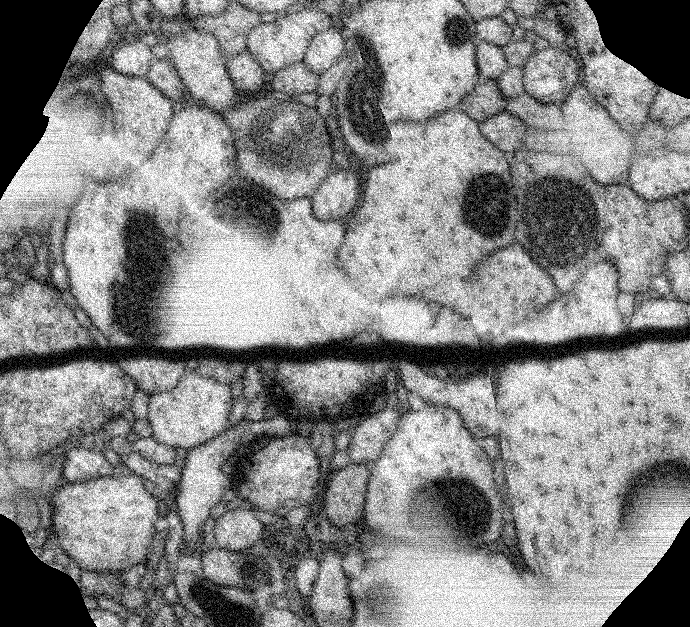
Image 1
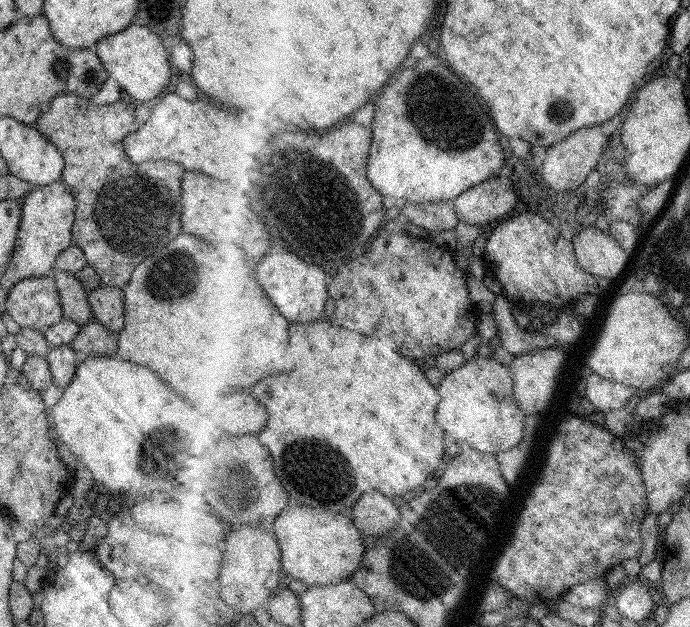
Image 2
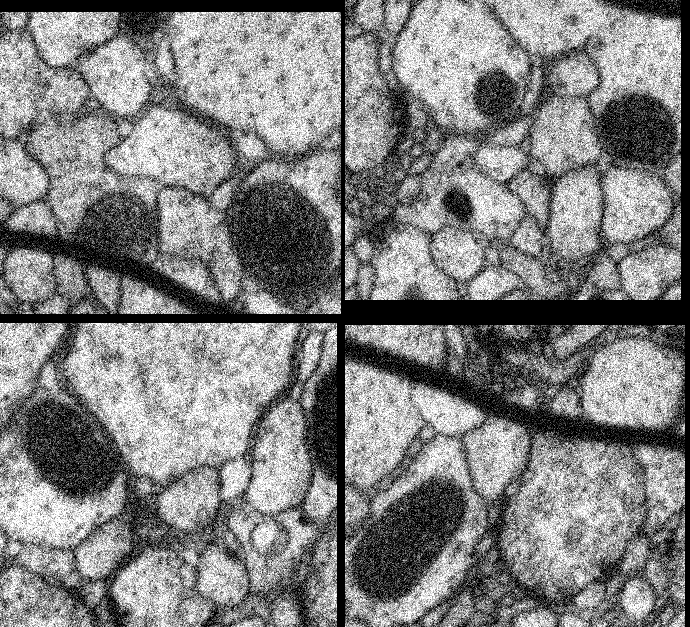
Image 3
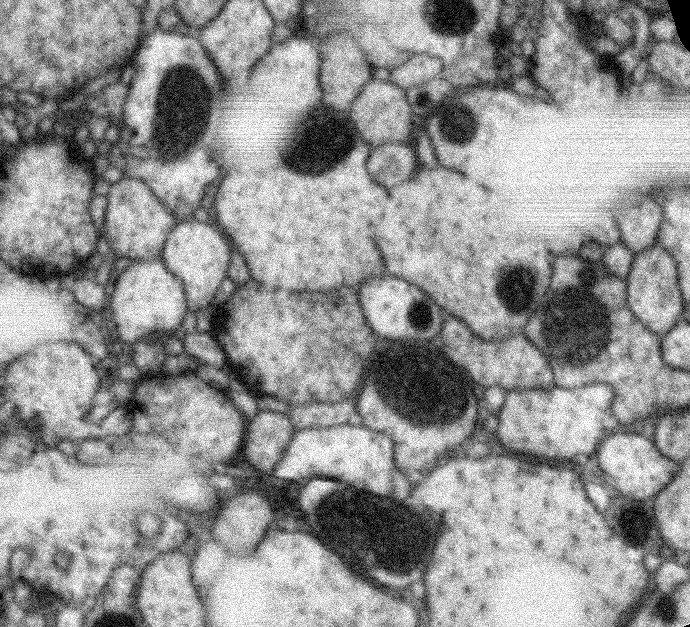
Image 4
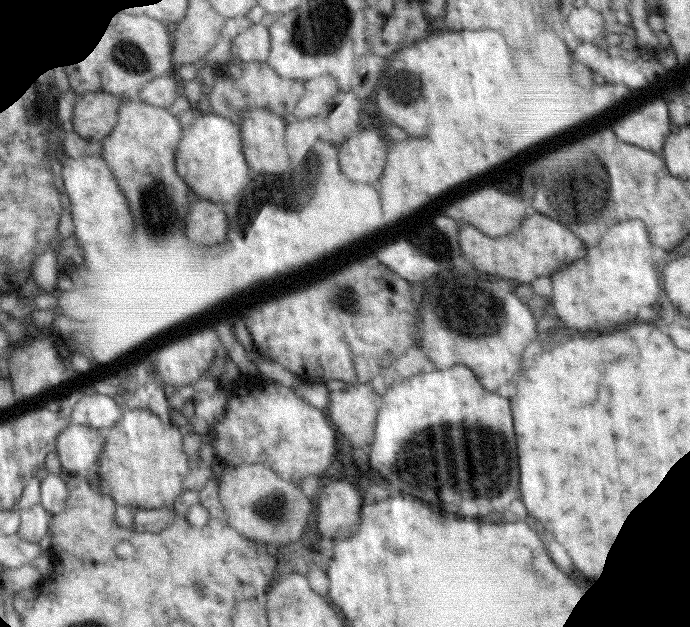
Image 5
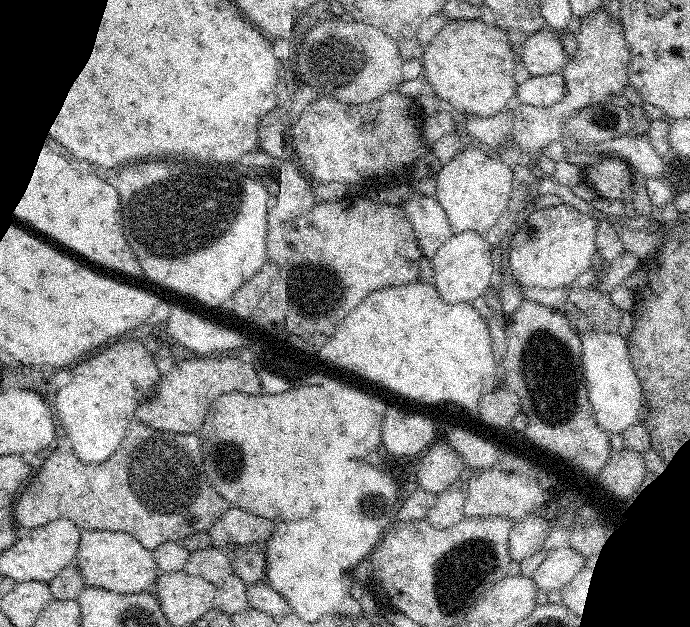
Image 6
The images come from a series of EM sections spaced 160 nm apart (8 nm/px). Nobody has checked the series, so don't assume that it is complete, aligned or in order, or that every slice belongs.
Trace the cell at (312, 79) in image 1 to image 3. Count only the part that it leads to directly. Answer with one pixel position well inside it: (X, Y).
(535, 190)

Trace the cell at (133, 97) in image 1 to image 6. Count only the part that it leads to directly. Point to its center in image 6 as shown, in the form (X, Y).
(541, 360)

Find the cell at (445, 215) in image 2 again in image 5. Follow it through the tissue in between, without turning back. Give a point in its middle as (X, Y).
(412, 361)

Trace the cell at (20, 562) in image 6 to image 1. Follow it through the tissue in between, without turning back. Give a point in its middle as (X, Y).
(663, 172)

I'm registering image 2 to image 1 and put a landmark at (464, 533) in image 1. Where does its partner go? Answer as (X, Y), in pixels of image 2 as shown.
(453, 90)

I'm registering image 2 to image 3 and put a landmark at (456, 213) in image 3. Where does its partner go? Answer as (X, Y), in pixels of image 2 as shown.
(127, 561)

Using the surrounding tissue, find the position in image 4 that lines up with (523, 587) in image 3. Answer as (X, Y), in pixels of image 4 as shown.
(53, 124)

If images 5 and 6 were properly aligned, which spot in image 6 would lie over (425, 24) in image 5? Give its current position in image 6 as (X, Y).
(374, 572)

